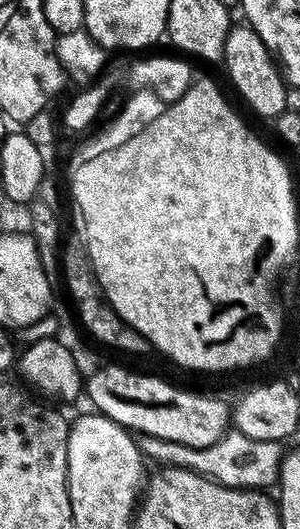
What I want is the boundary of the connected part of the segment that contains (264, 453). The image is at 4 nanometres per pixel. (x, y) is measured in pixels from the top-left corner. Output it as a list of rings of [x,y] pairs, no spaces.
[[[237,430],[227,431],[217,442],[207,448],[189,448],[180,442],[168,442],[155,436],[137,437],[138,448],[147,461],[159,460],[159,465],[188,468],[202,476],[222,484],[225,488],[252,488],[266,490],[278,483],[278,471],[282,468],[284,448],[279,441],[248,438]]]

